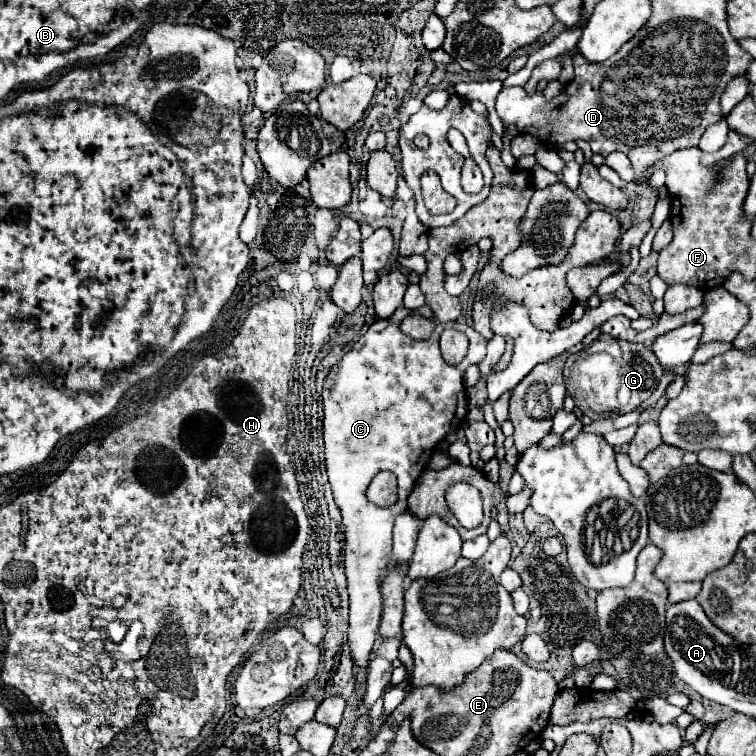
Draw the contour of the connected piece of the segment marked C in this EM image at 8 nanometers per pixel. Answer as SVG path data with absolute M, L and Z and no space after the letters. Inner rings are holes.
M404 306L398 308L388 320L384 328L376 326L376 322L368 328L364 336L352 346L350 352L342 356L340 362L336 362L330 372L324 378L322 386L322 406L324 406L324 420L322 420L322 432L324 432L324 456L326 456L326 472L330 478L330 488L336 506L342 514L344 524L344 572L346 572L346 586L348 586L348 600L350 600L350 626L348 626L348 644L350 654L354 662L354 676L356 676L356 698L358 702L366 694L366 674L368 674L368 662L372 656L374 640L378 634L378 624L382 618L382 594L380 584L386 578L386 570L390 564L390 550L392 550L392 526L398 514L406 510L406 498L416 482L416 478L426 470L428 458L434 454L438 444L444 440L444 436L452 428L460 428L466 422L468 416L468 396L464 388L464 372L470 364L480 364L486 356L486 340L468 324L462 322L448 322L448 324L436 324L432 336L424 342L412 340L406 336L398 324L410 316L412 310L406 310ZM446 328L458 328L464 332L470 340L470 348L466 358L458 366L450 366L440 356L440 334ZM388 470L398 480L398 502L390 508L380 508L372 504L366 498L366 488L372 482L372 478Z

